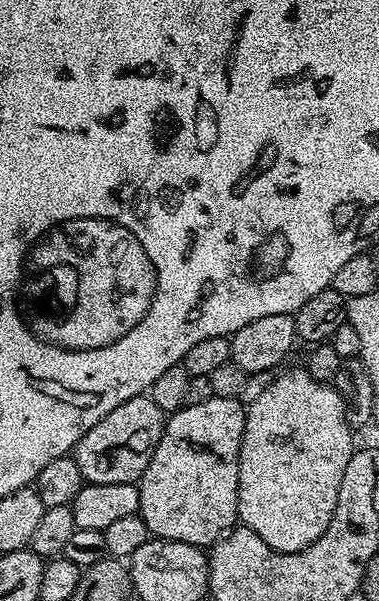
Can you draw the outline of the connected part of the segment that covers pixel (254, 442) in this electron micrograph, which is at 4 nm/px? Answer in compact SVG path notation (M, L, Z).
M304 369L277 374L266 391L246 407L238 465L239 522L258 533L278 553L298 553L314 545L334 517L338 489L354 450L352 438L354 432L346 421L344 398L331 382L320 383Z

